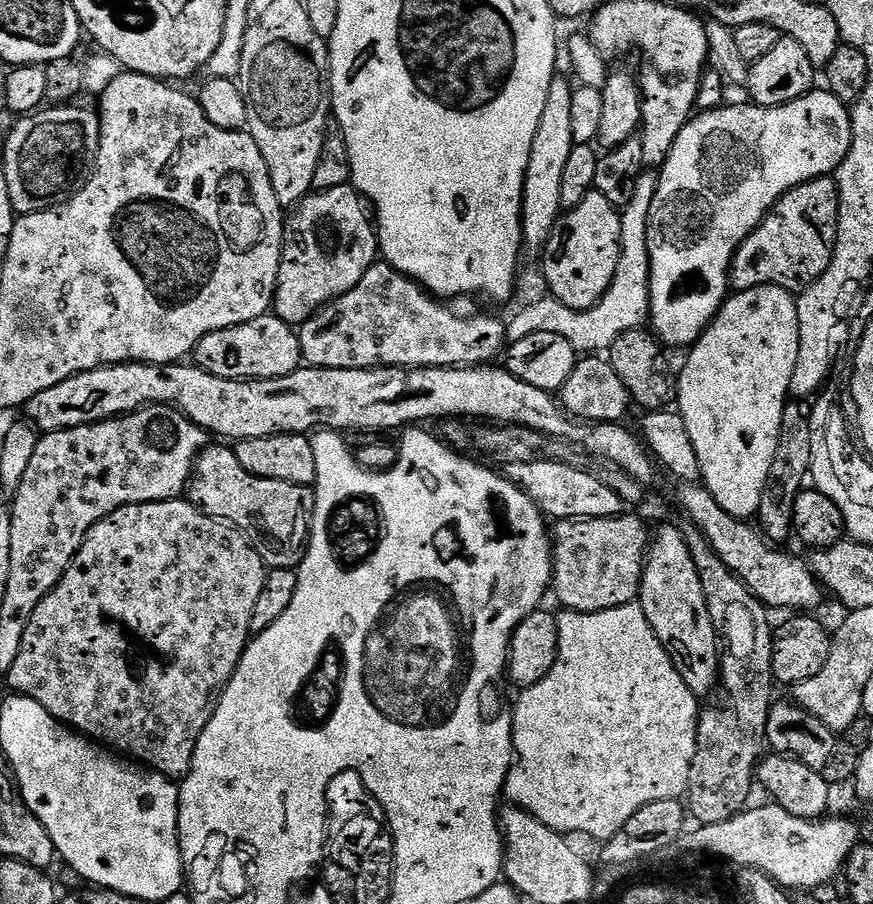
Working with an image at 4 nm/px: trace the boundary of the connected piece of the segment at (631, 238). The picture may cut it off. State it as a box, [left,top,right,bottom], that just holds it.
[505,169,660,354]

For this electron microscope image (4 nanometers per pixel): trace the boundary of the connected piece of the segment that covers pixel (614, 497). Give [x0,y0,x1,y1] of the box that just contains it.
[506,458,626,521]

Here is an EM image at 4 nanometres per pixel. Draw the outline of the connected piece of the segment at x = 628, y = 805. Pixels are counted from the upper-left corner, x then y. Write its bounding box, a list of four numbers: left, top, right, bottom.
[506,603,698,842]

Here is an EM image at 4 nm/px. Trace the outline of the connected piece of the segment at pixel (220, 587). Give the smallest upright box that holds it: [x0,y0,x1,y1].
[6,499,265,778]

